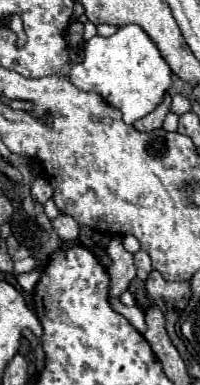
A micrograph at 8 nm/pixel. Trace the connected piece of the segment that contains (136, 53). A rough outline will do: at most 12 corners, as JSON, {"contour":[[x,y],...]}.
{"contour":[[138,25],[84,43],[68,79],[148,115],[170,67]]}

